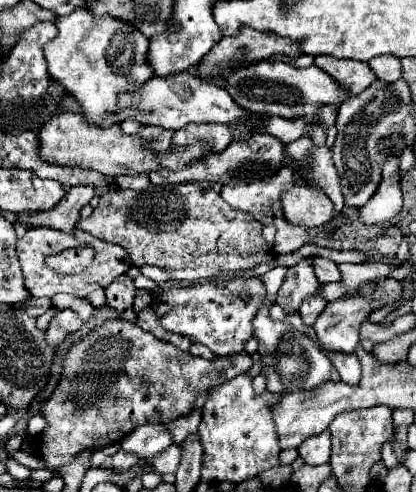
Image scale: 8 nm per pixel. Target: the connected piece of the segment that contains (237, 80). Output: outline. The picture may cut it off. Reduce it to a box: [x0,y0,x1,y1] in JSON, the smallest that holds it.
[224,61,352,121]

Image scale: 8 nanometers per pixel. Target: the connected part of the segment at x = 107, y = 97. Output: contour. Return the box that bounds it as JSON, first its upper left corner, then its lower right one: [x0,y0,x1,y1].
[44,7,152,127]

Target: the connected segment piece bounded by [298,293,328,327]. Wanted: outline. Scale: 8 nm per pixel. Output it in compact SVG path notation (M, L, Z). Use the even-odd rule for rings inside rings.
M314 293L314 297L308 297L302 305L300 305L300 317L304 319L304 325L306 327L312 327L314 325L314 321L316 321L316 317L324 311L324 307L326 307L326 299L322 299L318 293Z

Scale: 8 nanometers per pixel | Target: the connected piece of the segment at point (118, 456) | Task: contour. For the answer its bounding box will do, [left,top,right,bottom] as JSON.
[110,451,138,471]

